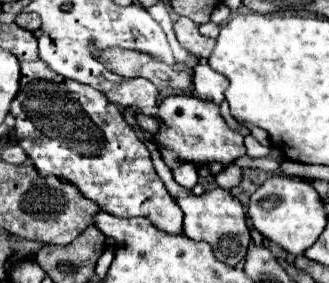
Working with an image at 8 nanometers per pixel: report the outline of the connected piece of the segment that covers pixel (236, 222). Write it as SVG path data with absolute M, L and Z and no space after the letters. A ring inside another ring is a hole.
M152 152L152 162L154 162L154 168L156 168L158 176L162 178L162 182L168 188L168 192L174 196L174 200L178 202L178 206L184 212L184 234L192 240L208 242L212 246L214 256L220 262L236 266L246 256L248 244L250 244L250 230L248 230L248 224L246 224L246 212L244 212L244 206L240 204L240 200L234 198L224 188L214 188L210 192L204 192L202 196L194 196L192 190L178 186L170 168L164 164L164 160L160 158L158 152Z

